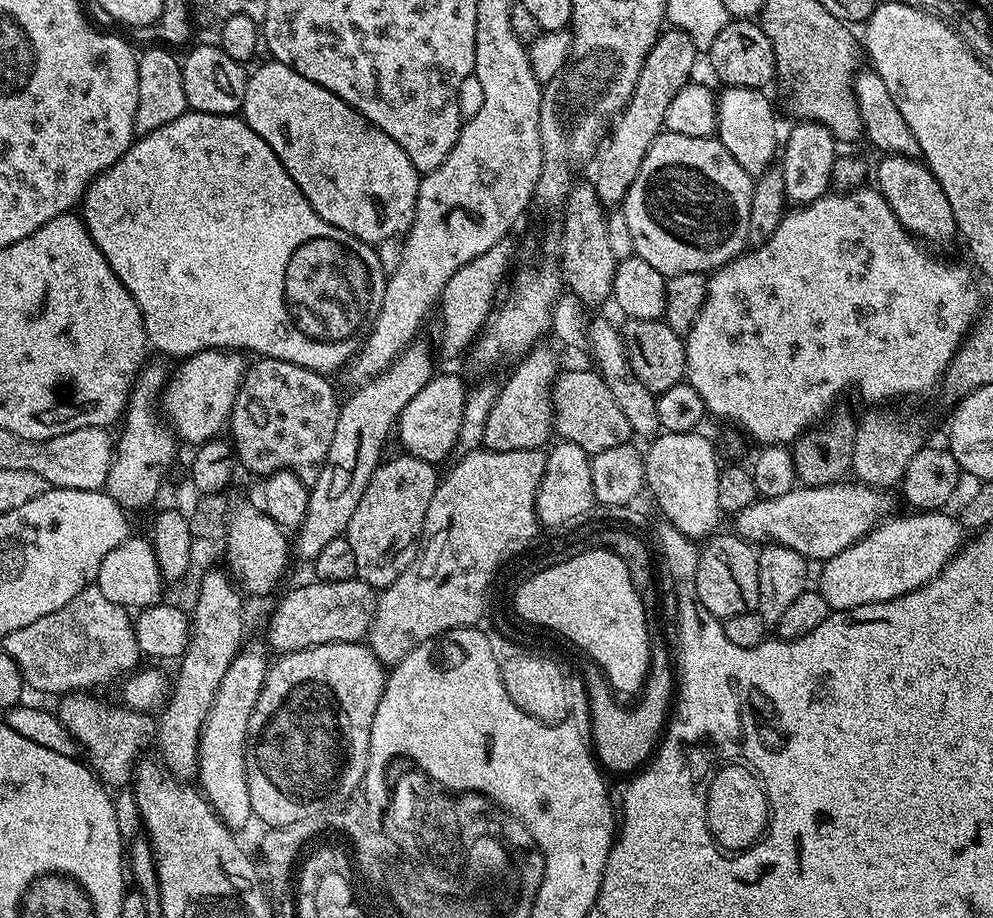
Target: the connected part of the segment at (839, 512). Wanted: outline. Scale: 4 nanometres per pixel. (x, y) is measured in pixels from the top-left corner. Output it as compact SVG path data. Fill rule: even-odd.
M859 482L827 484L817 488L795 486L782 497L758 498L746 510L735 513L735 535L749 542L767 542L797 551L808 562L823 562L842 554L854 542L875 528L882 518L893 515L892 495L888 490Z

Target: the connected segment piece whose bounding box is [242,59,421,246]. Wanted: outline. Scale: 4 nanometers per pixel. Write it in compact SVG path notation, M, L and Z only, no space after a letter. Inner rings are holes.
M269 59L261 68L251 69L246 82L246 98L242 118L278 154L282 166L306 194L310 206L326 222L346 230L354 238L373 246L395 232L407 233L414 218L421 173L410 162L406 150L394 142L381 128L376 128L363 114L335 96L330 90L302 78L289 64Z

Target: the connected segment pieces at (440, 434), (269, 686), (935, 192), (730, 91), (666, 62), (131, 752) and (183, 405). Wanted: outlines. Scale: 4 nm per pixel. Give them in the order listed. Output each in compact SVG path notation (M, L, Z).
M433 375L432 380L410 398L406 410L402 410L398 421L398 436L400 432L400 444L404 447L401 449L409 456L417 456L435 465L449 453L455 453L468 394L469 389L464 388L458 377Z
M367 643L354 644L323 644L297 652L286 652L279 657L280 660L268 669L268 677L264 680L262 690L258 694L258 702L254 706L254 714L250 718L248 727L248 749L246 754L246 786L250 790L250 806L252 815L258 821L261 820L268 828L286 826L286 822L295 822L300 818L306 818L313 809L321 809L332 805L341 805L348 800L363 785L367 768L367 754L370 750L371 718L374 710L378 709L378 702L384 693L384 681L386 679L385 665L381 664L368 647Z
M884 154L879 159L875 187L884 195L890 210L894 210L904 229L929 245L940 244L951 236L955 237L957 230L954 210L950 210L950 201L942 191L942 186L938 186L938 178L934 178L934 174L923 159L895 154Z
M725 87L718 96L716 105L716 132L722 146L734 154L738 166L746 170L753 178L760 177L765 171L773 167L778 156L778 142L776 146L776 112L772 109L770 101L764 97L765 93L758 88L730 88Z
M673 26L661 31L646 54L646 62L642 62L642 74L638 74L638 82L634 86L634 94L628 99L628 105L615 117L606 139L596 149L596 173L591 173L590 179L602 205L623 205L630 186L634 186L634 178L638 178L638 170L642 170L646 150L650 150L660 133L665 131L666 110L670 102L674 102L674 94L678 94L678 90L693 79L692 67L696 59L698 53L689 33Z
M84 690L63 693L59 700L60 705L55 705L54 708L56 717L80 743L83 755L88 755L86 760L92 771L113 789L120 788L123 784L131 785L145 755L144 747L153 743L157 721L147 712L140 712L120 702L107 704L106 701L99 700L96 694L89 694Z
M211 348L181 359L176 373L167 377L158 404L167 423L181 441L189 440L192 446L199 446L207 440L217 439L223 433L220 432L223 428L225 431L232 419L232 407L246 375L243 358L236 350Z

